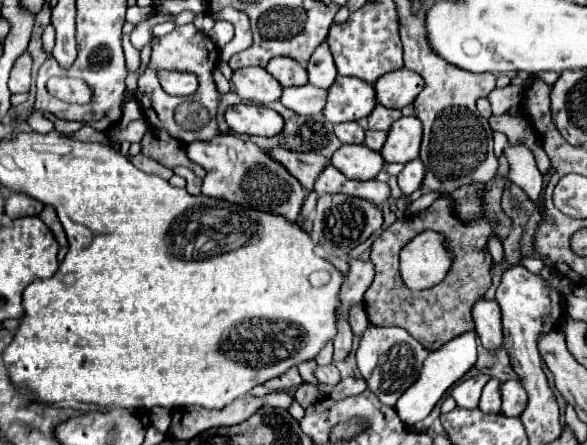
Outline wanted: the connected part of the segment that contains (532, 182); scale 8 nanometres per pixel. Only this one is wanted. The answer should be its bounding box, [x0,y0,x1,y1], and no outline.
[504,142,542,212]

